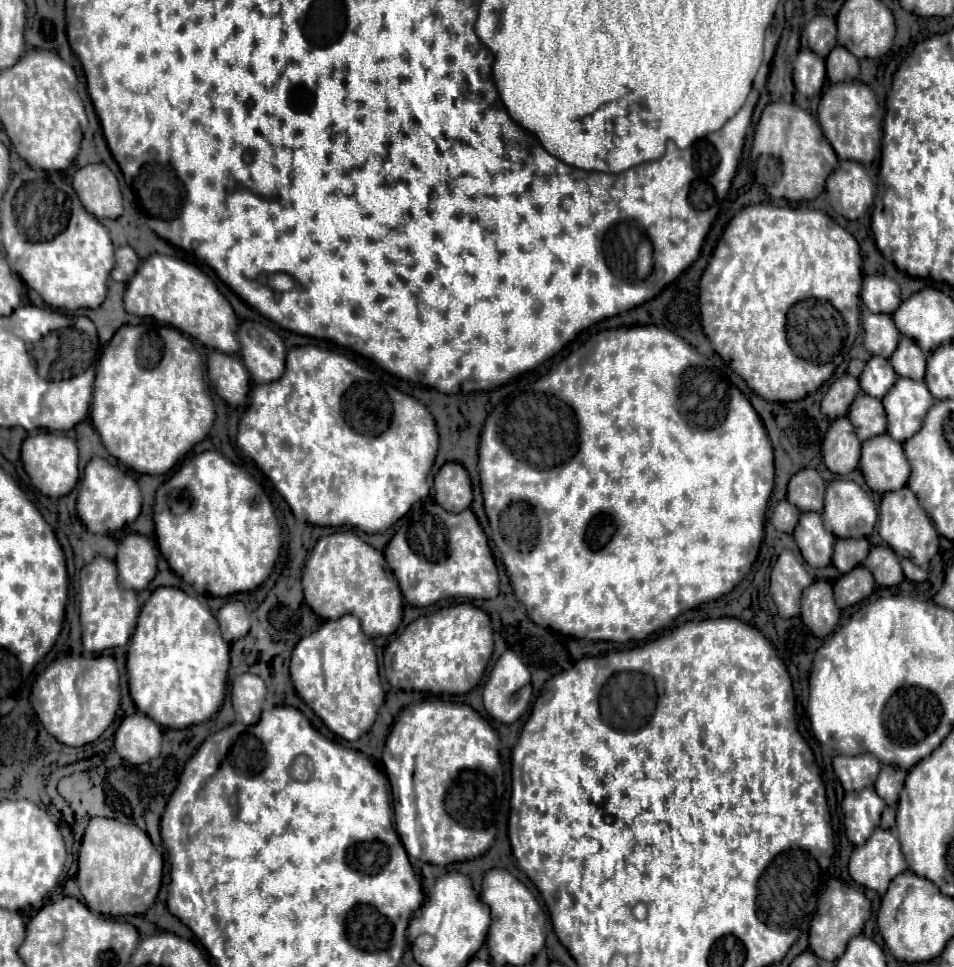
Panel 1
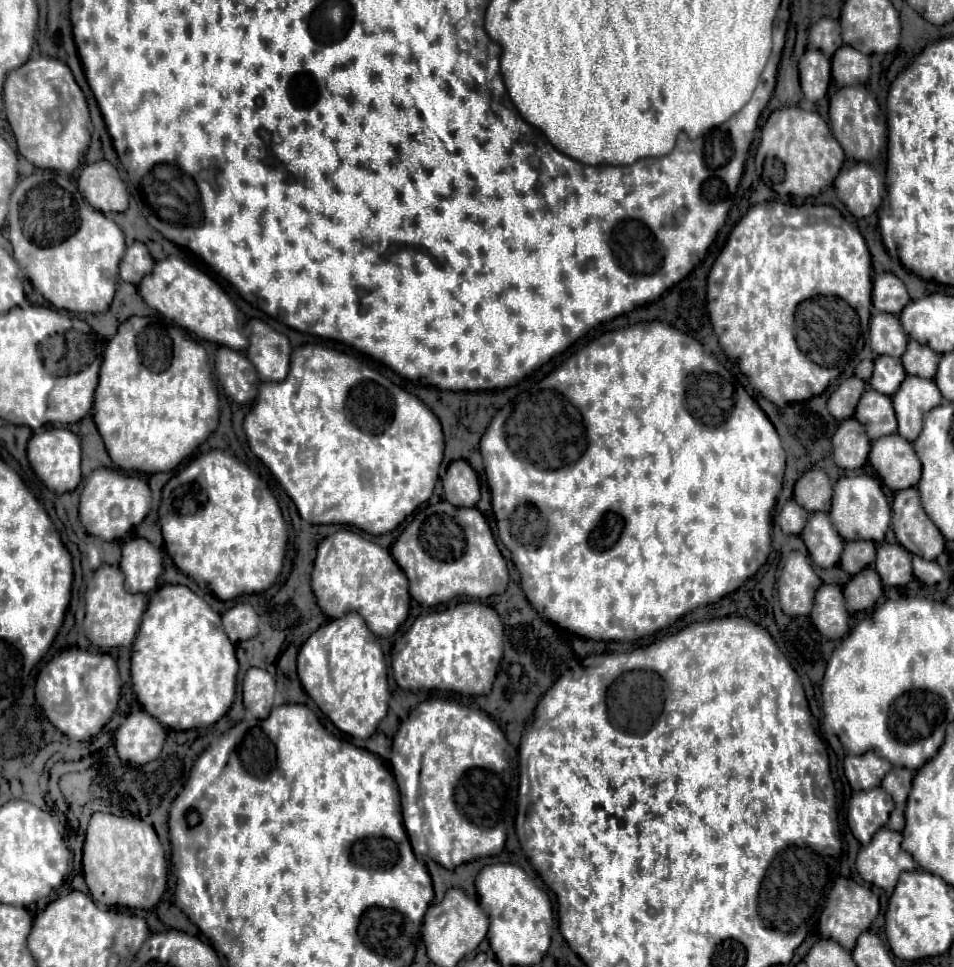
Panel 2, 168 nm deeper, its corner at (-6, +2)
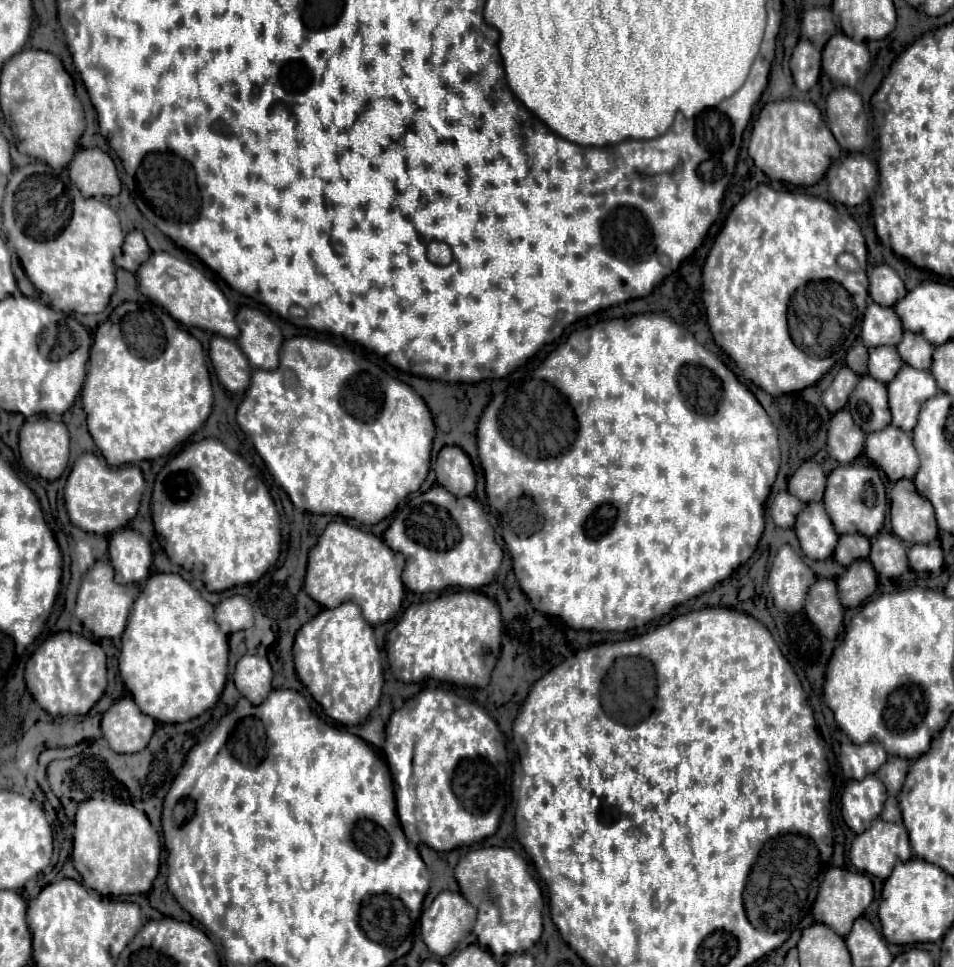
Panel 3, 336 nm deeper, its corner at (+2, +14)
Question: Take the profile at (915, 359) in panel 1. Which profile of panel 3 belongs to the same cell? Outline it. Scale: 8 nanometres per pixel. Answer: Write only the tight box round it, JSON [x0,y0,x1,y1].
[898,333,934,371]

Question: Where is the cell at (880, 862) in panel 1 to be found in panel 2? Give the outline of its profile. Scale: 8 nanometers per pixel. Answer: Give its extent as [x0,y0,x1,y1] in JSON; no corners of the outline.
[856,827,916,889]

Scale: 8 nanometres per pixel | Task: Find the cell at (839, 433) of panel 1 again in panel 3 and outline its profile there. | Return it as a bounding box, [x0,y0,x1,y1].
[828,409,864,463]

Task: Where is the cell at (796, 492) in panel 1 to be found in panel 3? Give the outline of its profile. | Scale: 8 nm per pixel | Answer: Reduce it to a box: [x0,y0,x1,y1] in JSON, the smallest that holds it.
[788,461,826,503]

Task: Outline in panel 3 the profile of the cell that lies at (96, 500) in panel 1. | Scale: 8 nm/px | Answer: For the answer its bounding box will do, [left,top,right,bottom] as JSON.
[64,453,144,535]

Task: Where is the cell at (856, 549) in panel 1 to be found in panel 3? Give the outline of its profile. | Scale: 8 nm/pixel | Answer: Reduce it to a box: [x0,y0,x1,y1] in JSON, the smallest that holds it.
[834,533,870,565]

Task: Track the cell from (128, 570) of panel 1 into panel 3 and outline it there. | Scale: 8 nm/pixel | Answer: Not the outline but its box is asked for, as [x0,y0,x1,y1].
[108,527,152,583]

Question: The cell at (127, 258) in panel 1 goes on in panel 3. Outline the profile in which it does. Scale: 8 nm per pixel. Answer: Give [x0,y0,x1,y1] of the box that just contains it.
[114,231,150,273]

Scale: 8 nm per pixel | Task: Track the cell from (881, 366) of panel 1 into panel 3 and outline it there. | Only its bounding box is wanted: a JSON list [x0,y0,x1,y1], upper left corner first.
[868,345,902,383]

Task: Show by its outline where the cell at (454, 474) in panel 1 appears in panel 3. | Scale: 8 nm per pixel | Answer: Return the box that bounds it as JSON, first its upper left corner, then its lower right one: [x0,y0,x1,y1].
[434,447,476,497]

